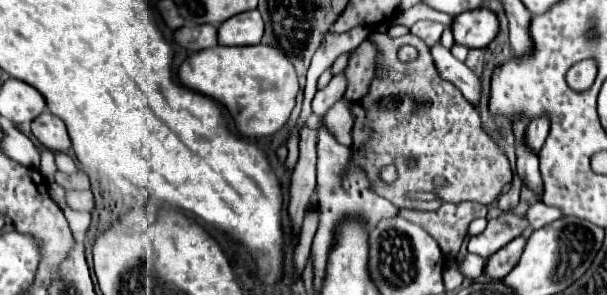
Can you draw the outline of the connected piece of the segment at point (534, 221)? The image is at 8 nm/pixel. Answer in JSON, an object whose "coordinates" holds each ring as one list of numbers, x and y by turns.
{"coordinates":[[534,203,534,205,530,205,530,209,526,211,524,217,526,217,530,229,526,229,526,233,522,233,522,235,524,237,530,237,532,231,536,231,536,229,540,229,540,227,544,227,544,225,556,221,556,219,560,219,562,213,560,213,560,209,548,207,544,203]]}

